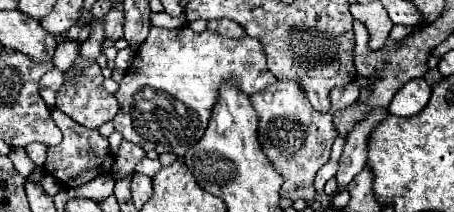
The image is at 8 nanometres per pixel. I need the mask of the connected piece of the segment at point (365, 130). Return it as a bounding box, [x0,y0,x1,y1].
[336,108,388,186]

